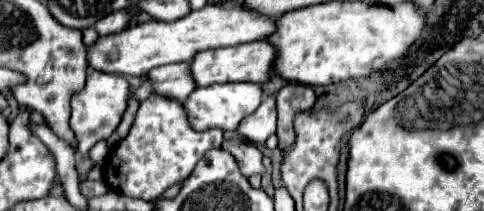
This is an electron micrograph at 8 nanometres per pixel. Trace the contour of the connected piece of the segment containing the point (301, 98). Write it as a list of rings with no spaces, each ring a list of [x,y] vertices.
[[[290,82],[276,94],[278,108],[278,146],[288,150],[294,144],[294,116],[312,110],[316,104],[316,94],[310,86]]]

